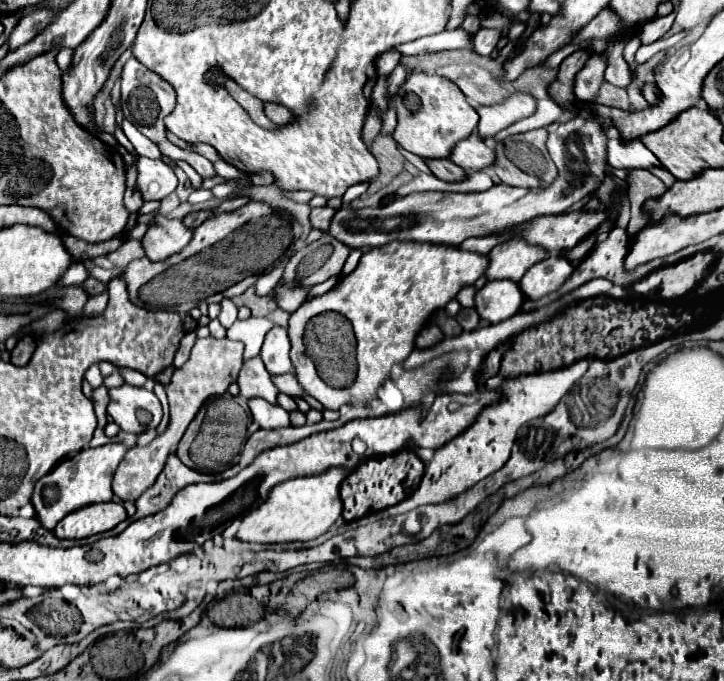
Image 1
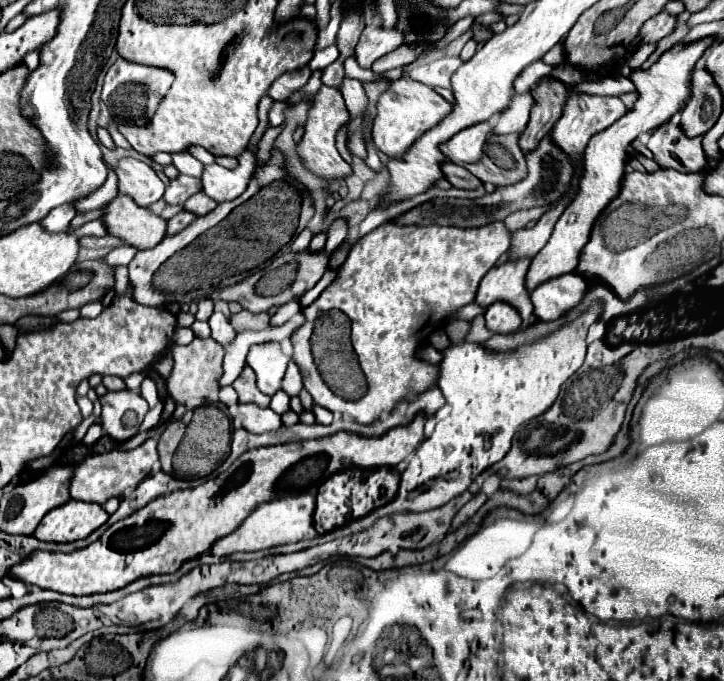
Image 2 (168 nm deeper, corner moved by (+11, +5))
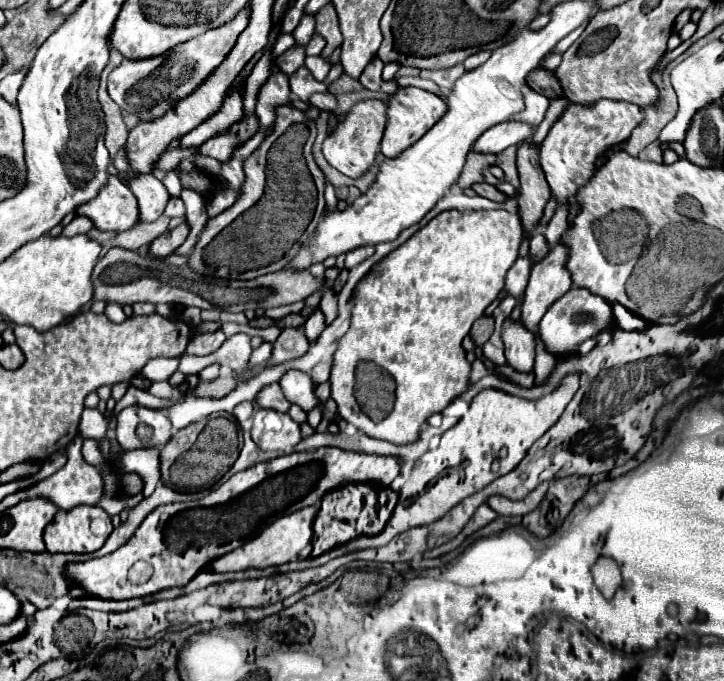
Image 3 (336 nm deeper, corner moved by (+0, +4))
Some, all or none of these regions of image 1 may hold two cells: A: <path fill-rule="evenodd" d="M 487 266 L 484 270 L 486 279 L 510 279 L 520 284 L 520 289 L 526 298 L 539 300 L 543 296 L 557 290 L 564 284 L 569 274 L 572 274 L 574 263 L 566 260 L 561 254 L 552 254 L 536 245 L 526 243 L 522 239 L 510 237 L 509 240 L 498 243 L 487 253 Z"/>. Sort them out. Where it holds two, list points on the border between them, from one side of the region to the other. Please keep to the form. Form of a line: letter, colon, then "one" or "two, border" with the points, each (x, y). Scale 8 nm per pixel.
A: two, border (549, 255), (534, 262), (523, 273), (519, 281)

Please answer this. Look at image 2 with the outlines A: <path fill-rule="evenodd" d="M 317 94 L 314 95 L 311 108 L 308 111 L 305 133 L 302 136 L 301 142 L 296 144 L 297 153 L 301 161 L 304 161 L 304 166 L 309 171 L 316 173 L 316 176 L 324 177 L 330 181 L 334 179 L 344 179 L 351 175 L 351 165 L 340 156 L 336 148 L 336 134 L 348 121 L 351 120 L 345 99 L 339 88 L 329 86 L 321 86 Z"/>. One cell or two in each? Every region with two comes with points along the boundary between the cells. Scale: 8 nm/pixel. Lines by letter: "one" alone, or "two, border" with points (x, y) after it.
A: one

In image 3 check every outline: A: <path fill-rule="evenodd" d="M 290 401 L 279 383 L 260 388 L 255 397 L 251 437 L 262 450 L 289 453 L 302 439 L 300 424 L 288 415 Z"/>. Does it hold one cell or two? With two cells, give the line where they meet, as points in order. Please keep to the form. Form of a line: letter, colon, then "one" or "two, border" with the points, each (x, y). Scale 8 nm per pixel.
A: two, border (256, 408), (274, 408), (286, 413)

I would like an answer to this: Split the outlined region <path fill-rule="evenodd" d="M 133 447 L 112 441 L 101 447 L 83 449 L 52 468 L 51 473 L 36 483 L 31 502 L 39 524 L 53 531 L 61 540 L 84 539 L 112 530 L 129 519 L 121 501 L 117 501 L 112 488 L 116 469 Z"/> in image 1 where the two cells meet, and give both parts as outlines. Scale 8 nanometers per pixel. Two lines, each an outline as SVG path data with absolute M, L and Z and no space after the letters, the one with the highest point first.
M112 441L101 447L83 449L56 464L51 473L39 479L34 487L31 502L35 508L36 517L39 518L39 524L53 531L58 521L68 513L89 504L115 500L112 488L113 478L116 469L119 469L120 463L132 449L133 447L128 447L124 443Z
M117 499L110 502L94 503L68 513L54 527L54 535L61 540L84 539L112 530L128 518L128 513Z

